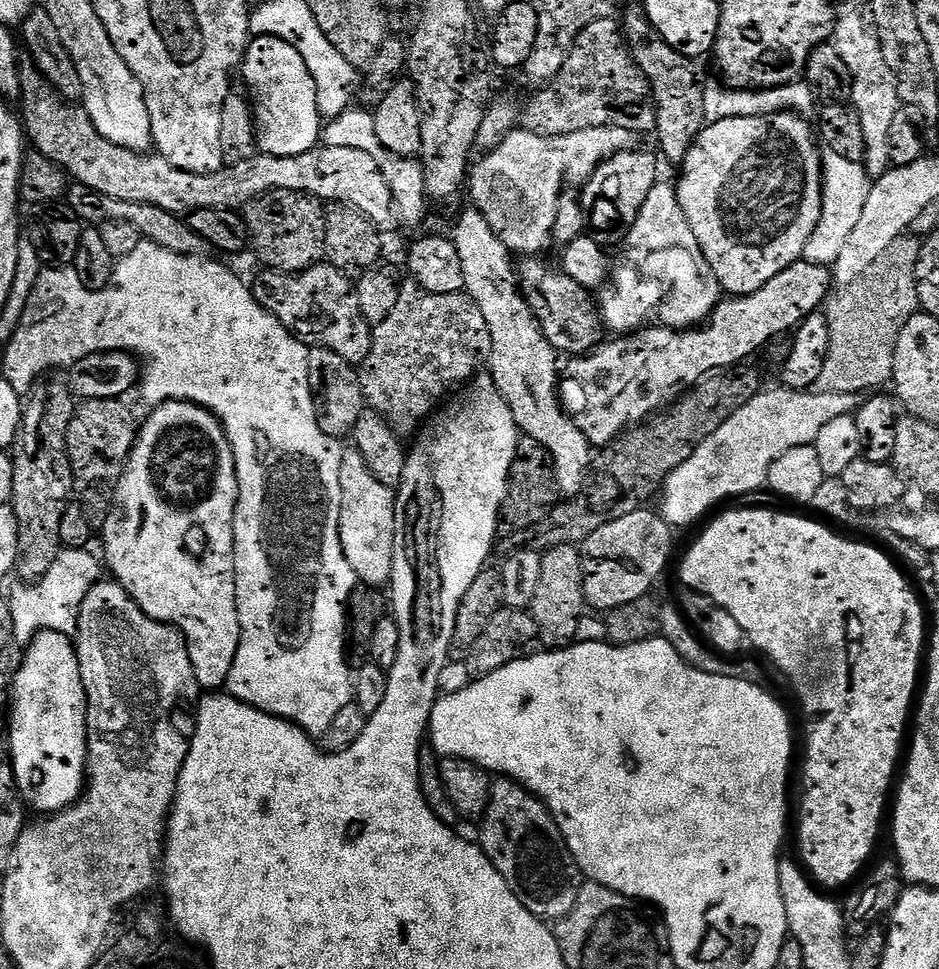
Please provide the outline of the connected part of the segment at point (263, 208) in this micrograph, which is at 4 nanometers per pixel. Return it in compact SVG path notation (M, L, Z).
M278 190L257 196L242 209L251 247L256 247L264 266L283 273L305 272L325 259L328 246L324 214L325 205L315 196L294 190Z

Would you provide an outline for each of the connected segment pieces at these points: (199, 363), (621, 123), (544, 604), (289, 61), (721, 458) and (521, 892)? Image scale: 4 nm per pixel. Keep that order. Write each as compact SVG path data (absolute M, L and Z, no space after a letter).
M141 239L139 246L136 247L132 253L119 257L116 265L114 282L109 284L107 288L98 289L87 288L87 286L85 286L82 282L82 278L78 278L75 267L45 267L43 271L41 271L38 282L34 286L34 294L30 294L30 302L26 302L26 310L22 314L22 322L18 326L18 330L15 334L13 334L12 339L7 341L5 348L8 349L4 352L4 372L2 372L2 379L4 379L10 386L14 386L14 390L21 398L24 398L37 387L38 381L41 377L45 374L51 373L53 370L68 370L64 368L71 369L79 360L86 358L95 352L130 352L135 354L142 361L142 379L138 384L138 393L140 392L141 398L148 403L148 406L165 404L168 400L188 400L192 404L200 404L218 417L220 425L224 428L224 433L228 435L230 446L234 450L234 462L236 463L238 486L240 487L240 501L236 507L236 518L234 520L234 578L236 579L236 601L238 602L238 622L240 623L240 645L238 646L238 654L234 658L234 666L228 675L226 692L227 695L234 697L235 700L240 700L244 704L254 706L258 710L262 710L271 716L277 716L283 720L289 720L291 724L298 725L304 732L307 732L309 736L313 738L320 738L323 737L326 730L330 730L330 722L334 722L334 718L338 715L338 713L340 713L342 706L351 704L354 700L354 672L351 667L348 669L348 660L344 657L344 640L346 644L346 609L348 606L348 599L352 597L353 590L358 587L358 577L356 571L354 570L354 566L350 566L350 562L344 557L342 542L340 541L340 511L342 510L342 458L344 457L345 445L341 443L337 437L328 436L324 433L322 426L320 425L320 417L316 415L316 401L312 399L312 387L310 386L310 378L308 377L309 345L305 344L303 340L293 336L286 326L282 326L282 322L276 316L273 316L268 309L263 308L254 298L251 287L249 287L247 283L243 284L243 282L240 281L226 265L219 264L218 261L212 259L213 258L209 258L208 256L183 256L180 252L171 252L169 248L163 248L161 244L152 244L148 240Z
M615 19L590 22L578 34L560 73L537 92L519 113L523 131L539 136L565 136L591 128L625 128L637 134L656 131L652 88L638 70Z
M559 544L543 553L542 582L538 582L530 611L540 631L541 641L548 643L549 640L552 646L567 646L576 640L578 626L586 615L582 552L579 547Z
M257 36L249 43L244 53L242 73L244 84L248 87L252 111L256 117L256 143L259 151L266 156L293 156L306 154L311 148L317 147L322 140L322 117L318 110L318 94L314 86L314 78L302 62L302 54L290 46L282 38L273 36Z
M775 386L762 390L746 406L726 418L710 438L696 445L694 454L664 479L658 511L673 529L688 528L715 504L731 496L756 492L768 483L771 464L788 450L815 445L826 422L855 413L862 400L855 392L817 392Z
M493 779L488 808L484 811L480 826L480 847L484 849L498 874L502 874L512 893L520 899L522 906L530 910L530 914L539 916L545 922L555 922L571 914L578 902L582 873L576 865L576 859L569 854L563 838L560 837L560 831L550 810L533 792L514 780Z

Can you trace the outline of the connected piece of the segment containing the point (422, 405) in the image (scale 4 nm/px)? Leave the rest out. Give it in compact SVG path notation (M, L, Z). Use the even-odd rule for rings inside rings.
M404 282L400 285L398 302L395 303L394 310L391 310L384 322L372 329L372 349L365 358L360 372L364 399L367 407L385 416L393 428L416 430L437 411L438 405L445 399L443 396L455 384L463 385L471 381L483 369L480 367L483 364L485 367L491 358L490 326L486 326L482 310L478 310L478 306L469 298L467 292L430 294L414 282Z

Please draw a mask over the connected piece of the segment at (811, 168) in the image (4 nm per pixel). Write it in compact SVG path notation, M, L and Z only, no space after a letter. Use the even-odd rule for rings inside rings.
M772 110L767 114L726 118L726 122L708 124L700 131L679 169L680 184L675 185L678 202L704 257L719 266L716 277L725 293L748 296L766 286L783 268L793 267L795 260L803 257L808 239L818 226L824 185L822 148L813 125L811 128L804 120L807 119L803 115L794 112Z

